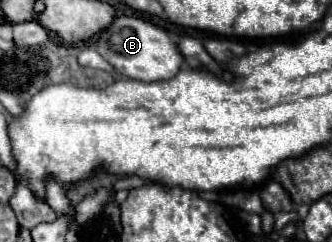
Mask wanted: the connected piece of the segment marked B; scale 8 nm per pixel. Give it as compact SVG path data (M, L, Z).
M118 16L114 22L100 32L96 40L96 48L104 60L108 60L116 72L124 74L126 78L142 80L142 82L156 82L162 78L174 78L174 74L182 66L182 54L178 54L176 44L168 38L168 34L136 16Z

